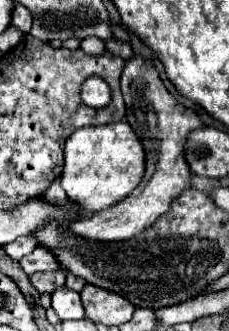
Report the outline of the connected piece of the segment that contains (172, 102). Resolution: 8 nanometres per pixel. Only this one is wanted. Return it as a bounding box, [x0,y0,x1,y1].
[68,56,204,242]

